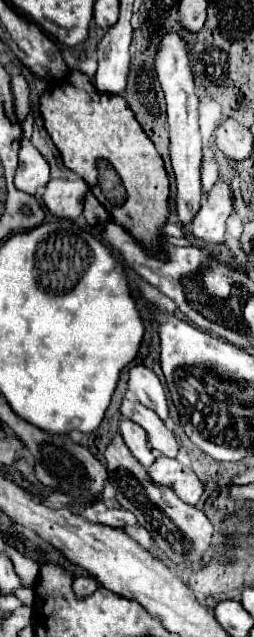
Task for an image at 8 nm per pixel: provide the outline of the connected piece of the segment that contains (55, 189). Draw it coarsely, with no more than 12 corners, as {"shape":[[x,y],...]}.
{"shape":[[53,179],[43,203],[53,217],[75,221],[87,183]]}

